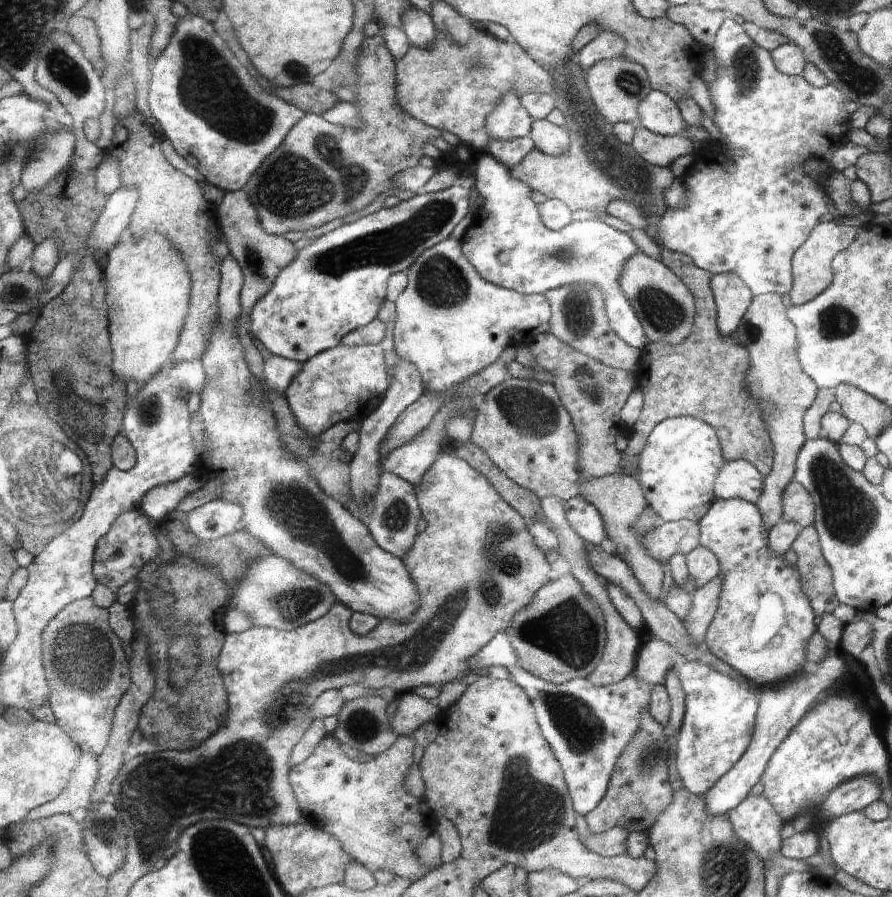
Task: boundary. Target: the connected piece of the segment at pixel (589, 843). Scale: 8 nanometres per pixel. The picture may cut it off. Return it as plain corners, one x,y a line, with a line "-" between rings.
577,815
576,830
580,843
595,855
602,855
611,859
626,853
628,832
620,827
598,834
589,828
585,816

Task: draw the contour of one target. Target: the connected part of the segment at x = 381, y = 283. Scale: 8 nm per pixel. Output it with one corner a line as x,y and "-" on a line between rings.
458,185
433,193
418,193
392,208
383,207
376,213
362,216
314,239
310,245
298,250
295,260
280,272
274,286
252,308
247,326
252,339
273,355
301,364
315,354
338,346
347,333
375,320
387,299
387,286
395,273
406,272
431,246
451,236
470,210
470,196
469,186

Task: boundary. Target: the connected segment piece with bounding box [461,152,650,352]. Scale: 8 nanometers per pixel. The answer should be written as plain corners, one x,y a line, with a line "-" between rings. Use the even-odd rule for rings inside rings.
488,152
478,153
476,162
472,183
483,203
461,238
463,253
472,266
488,282
525,295
544,295
564,285
598,285
605,294
607,317
615,333
644,352
650,339
620,286
626,262
640,252
630,235
600,220
572,222
564,230
552,232
542,224
527,183
512,178
510,169

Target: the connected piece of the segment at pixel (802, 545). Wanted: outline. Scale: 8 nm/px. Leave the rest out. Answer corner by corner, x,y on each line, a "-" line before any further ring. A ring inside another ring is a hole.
813,525
800,529
791,549
796,552
796,570
802,578
802,587
811,600
816,616
832,613
839,602
833,589
831,568
824,558
817,530

